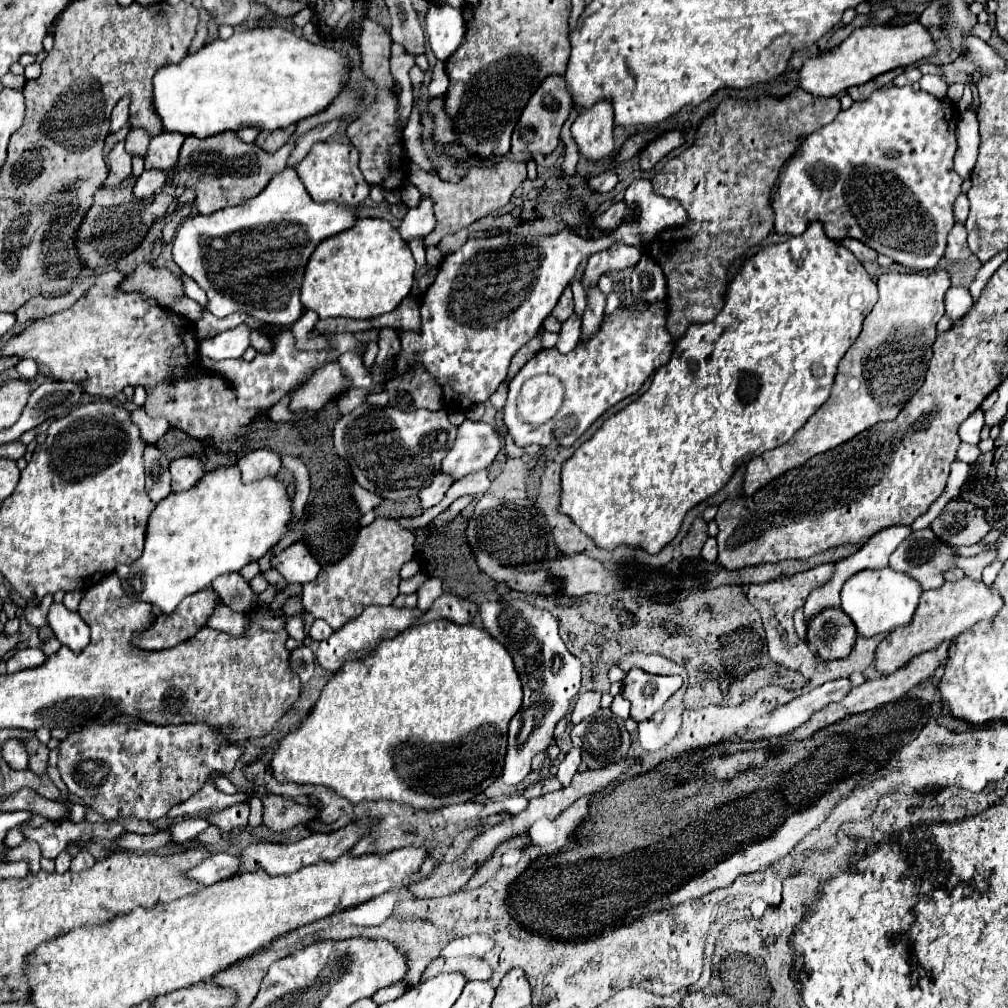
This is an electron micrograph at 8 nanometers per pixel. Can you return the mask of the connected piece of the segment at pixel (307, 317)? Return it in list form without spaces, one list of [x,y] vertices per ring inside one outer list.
[[[304,311],[302,317],[292,325],[292,333],[296,337],[296,346],[304,350],[322,350],[330,347],[330,343],[323,337],[309,338],[309,333],[314,329],[318,315],[314,311]]]

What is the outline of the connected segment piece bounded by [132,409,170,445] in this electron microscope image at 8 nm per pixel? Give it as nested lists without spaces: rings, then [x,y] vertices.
[[[134,409],[132,411],[132,423],[138,425],[140,429],[140,439],[148,445],[154,445],[166,431],[168,431],[168,423],[164,419],[152,419],[144,413],[144,409]]]

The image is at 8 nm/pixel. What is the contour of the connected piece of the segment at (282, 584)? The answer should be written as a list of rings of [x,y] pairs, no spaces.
[[[270,569],[262,573],[264,578],[270,583],[276,586],[277,592],[283,590],[288,584],[285,579],[276,571],[276,569]]]

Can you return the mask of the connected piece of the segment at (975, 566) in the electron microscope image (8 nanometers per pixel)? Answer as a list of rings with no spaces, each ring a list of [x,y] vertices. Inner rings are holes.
[[[922,529],[922,531],[916,531],[912,533],[912,537],[908,541],[904,541],[904,545],[898,545],[896,553],[892,553],[890,557],[890,567],[896,569],[896,571],[902,571],[902,573],[908,573],[912,577],[916,577],[922,585],[922,589],[938,589],[940,585],[944,585],[944,573],[948,569],[954,569],[954,567],[963,568],[965,575],[968,575],[970,579],[978,579],[982,577],[984,567],[992,563],[996,559],[996,543],[992,543],[988,551],[975,557],[962,557],[956,555],[956,549],[944,541],[940,541],[930,529]],[[914,537],[926,537],[922,541],[928,541],[926,545],[918,545],[918,539],[914,541]]]

